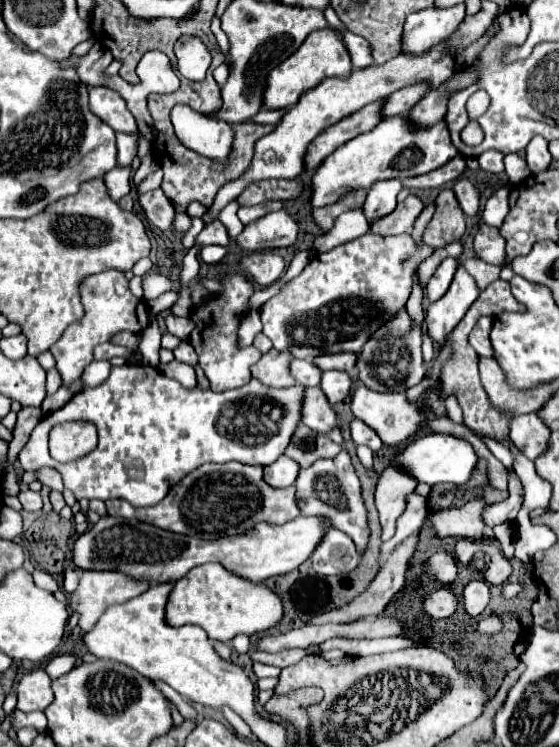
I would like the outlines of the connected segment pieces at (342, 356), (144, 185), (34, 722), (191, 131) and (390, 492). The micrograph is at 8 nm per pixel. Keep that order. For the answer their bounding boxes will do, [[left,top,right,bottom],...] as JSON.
[[312,353,356,371],[137,169,163,194],[12,711,46,731],[172,103,234,161],[376,467,418,541]]

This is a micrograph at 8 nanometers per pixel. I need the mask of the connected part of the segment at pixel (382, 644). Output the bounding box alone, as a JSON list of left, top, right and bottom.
[320,637,420,655]

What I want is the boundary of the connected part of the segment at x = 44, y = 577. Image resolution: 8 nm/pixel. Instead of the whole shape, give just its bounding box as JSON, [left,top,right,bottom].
[32,569,58,593]

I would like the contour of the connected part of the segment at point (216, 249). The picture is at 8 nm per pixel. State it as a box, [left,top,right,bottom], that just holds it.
[200,245,226,265]

